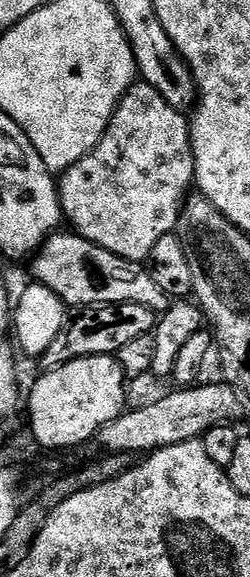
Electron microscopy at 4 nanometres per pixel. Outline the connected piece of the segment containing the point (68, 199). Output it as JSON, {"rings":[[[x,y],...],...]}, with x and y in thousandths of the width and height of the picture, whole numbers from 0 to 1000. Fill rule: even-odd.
{"rings":[[[564,139],[544,140],[540,147],[512,156],[508,165],[476,177],[476,185],[460,191],[456,203],[444,205],[444,213],[428,217],[428,225],[412,231],[412,241],[344,270],[324,277],[308,277],[308,284],[292,284],[272,295],[256,295],[228,315],[252,376],[272,386],[284,383],[280,397],[296,404],[320,406],[340,416],[356,416],[468,444],[564,456],[584,456],[600,449],[612,433],[628,430],[640,416],[712,393],[720,373],[756,341],[748,328],[768,328],[776,322],[780,272],[764,255],[764,213],[752,199],[736,192],[692,187],[692,180],[672,180],[632,159],[612,153],[596,153],[596,146],[580,146]]]}

